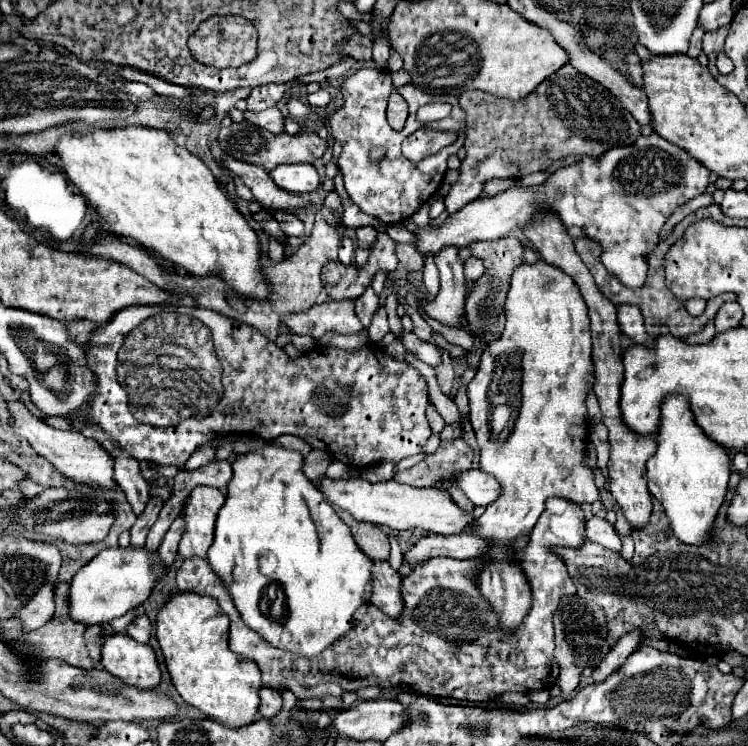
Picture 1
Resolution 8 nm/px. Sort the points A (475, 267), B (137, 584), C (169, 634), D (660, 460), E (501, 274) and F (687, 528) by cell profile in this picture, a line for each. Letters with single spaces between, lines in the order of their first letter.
A
B
C
D F
E

